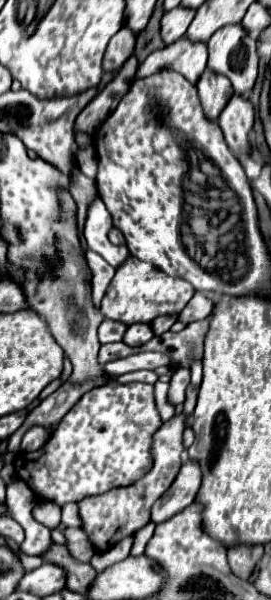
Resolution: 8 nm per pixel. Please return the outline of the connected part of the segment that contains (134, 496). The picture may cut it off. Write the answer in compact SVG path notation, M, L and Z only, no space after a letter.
M177 415L155 431L153 441L151 441L153 467L139 481L135 481L133 485L127 485L127 487L113 487L103 495L91 495L91 497L77 501L79 517L83 521L81 529L87 533L89 543L93 545L95 551L103 553L103 551L111 549L125 537L135 535L135 531L139 531L139 527L149 523L151 505L169 489L169 485L173 483L173 479L183 463L183 451L185 451L181 445L183 429L185 429L185 417Z

